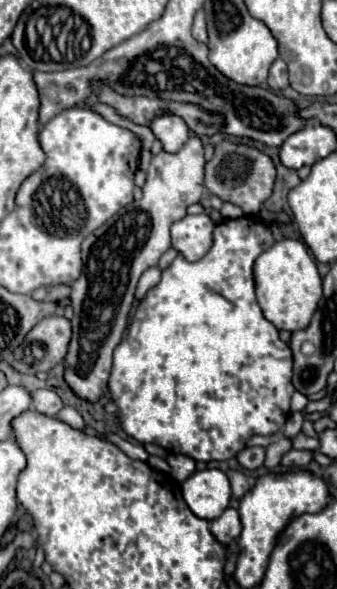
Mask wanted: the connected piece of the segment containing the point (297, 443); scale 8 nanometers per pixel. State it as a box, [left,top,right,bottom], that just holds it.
[292,432,320,452]

